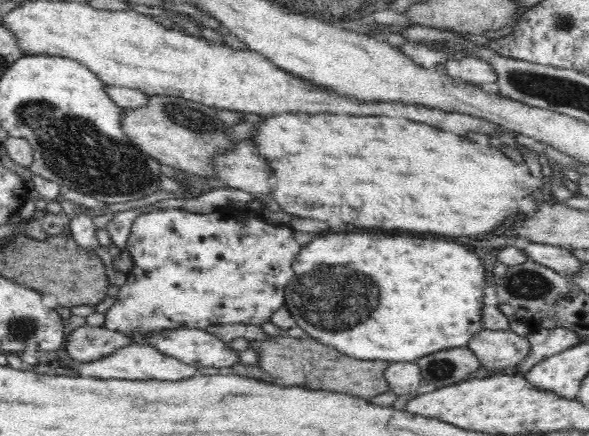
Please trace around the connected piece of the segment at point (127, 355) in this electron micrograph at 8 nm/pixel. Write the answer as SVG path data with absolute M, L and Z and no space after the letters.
M135 342L120 348L106 359L87 364L78 363L77 368L79 368L79 375L81 376L103 380L162 380L170 383L201 376L197 366L187 364L174 356L169 356L166 352L161 352L150 342L144 344Z

